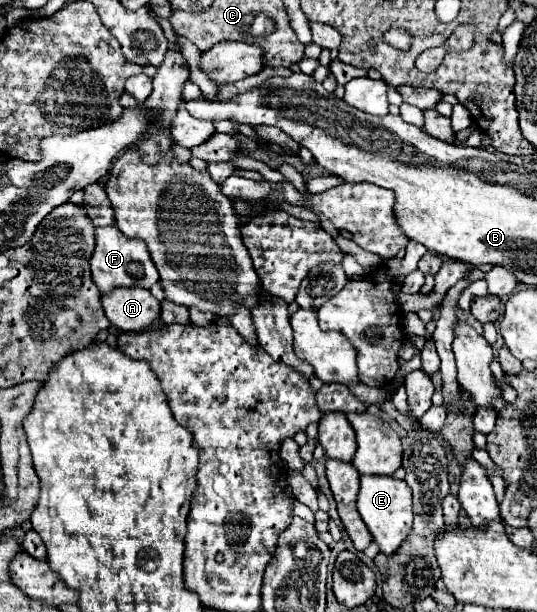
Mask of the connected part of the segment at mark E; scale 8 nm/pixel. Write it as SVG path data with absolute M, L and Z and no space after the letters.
M362 474L360 476L360 494L358 494L358 512L366 522L370 534L384 554L394 554L398 546L406 540L412 526L412 490L404 480L396 480L394 476L378 476L378 474Z

